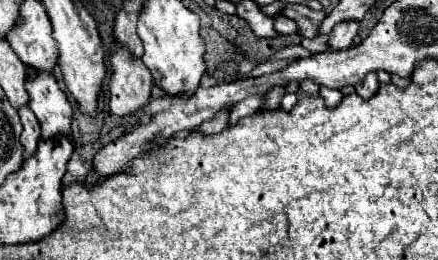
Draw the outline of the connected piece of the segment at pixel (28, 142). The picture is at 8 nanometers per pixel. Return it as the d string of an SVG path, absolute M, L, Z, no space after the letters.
M21 106L17 108L19 112L19 118L21 118L21 124L23 124L23 134L21 134L21 144L25 148L25 158L33 156L35 150L37 150L37 142L41 138L41 128L39 128L39 122L35 118L35 114L27 108L27 106Z

